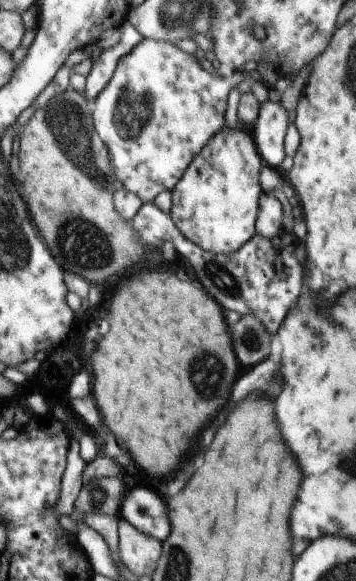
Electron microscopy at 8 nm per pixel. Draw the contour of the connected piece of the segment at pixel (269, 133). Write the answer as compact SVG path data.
M269 99L259 105L259 111L252 126L254 141L259 154L268 167L278 168L285 157L283 138L288 124L286 110L279 102Z

